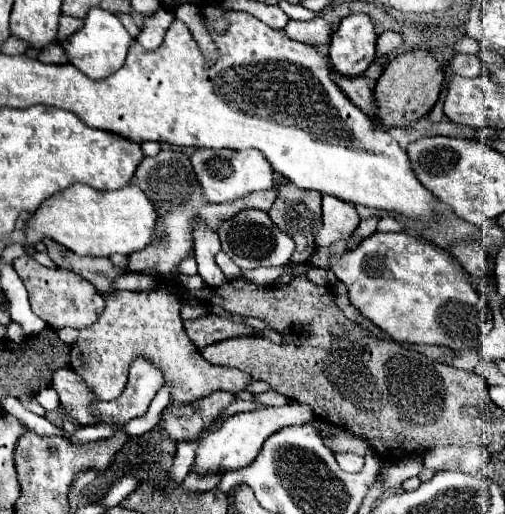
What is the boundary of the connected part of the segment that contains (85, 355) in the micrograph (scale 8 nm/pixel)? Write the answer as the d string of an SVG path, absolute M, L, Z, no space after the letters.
M162 289L150 291L116 291L116 295L108 295L106 309L100 319L80 331L78 341L72 345L72 369L88 383L88 387L102 401L110 401L120 397L128 381L128 367L136 355L152 359L152 363L164 373L166 381L174 385L172 399L180 403L196 401L206 397L212 391L230 391L238 393L252 383L252 377L240 369L220 367L208 363L200 351L192 345L188 335L184 333L180 319L180 299Z

